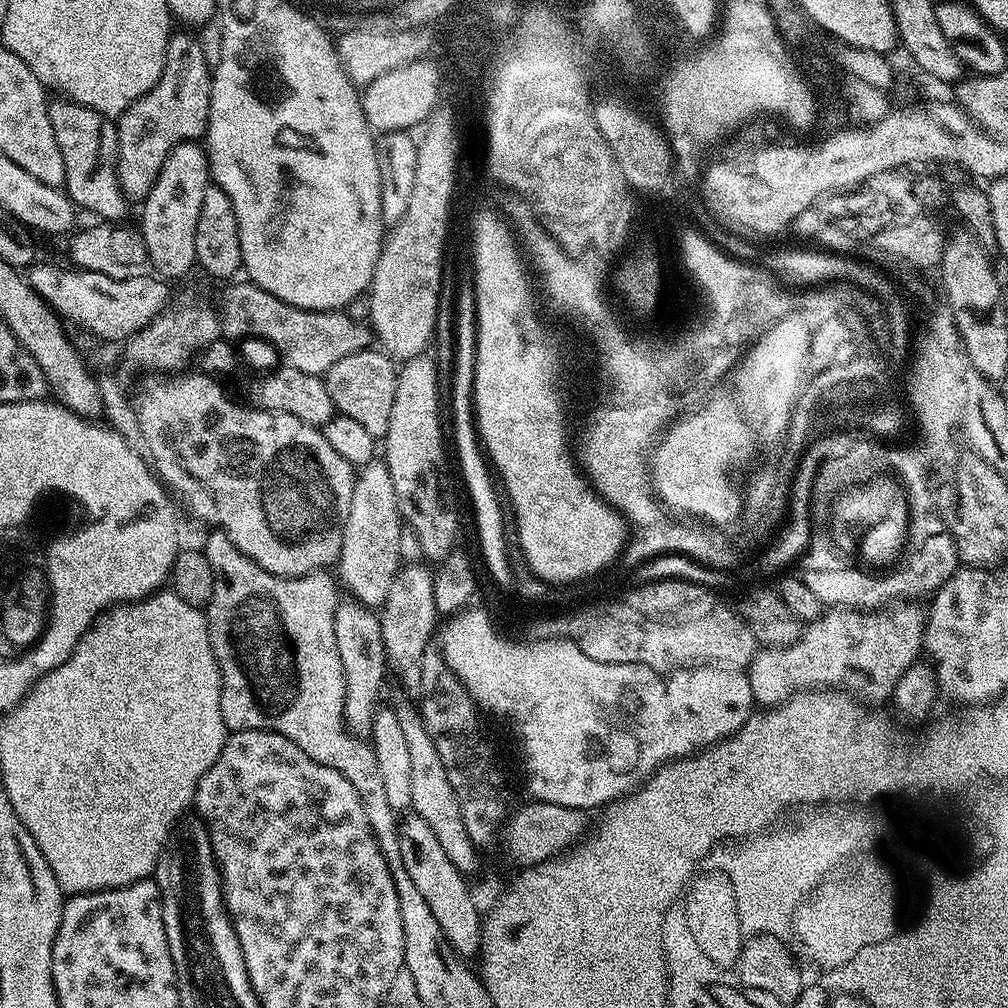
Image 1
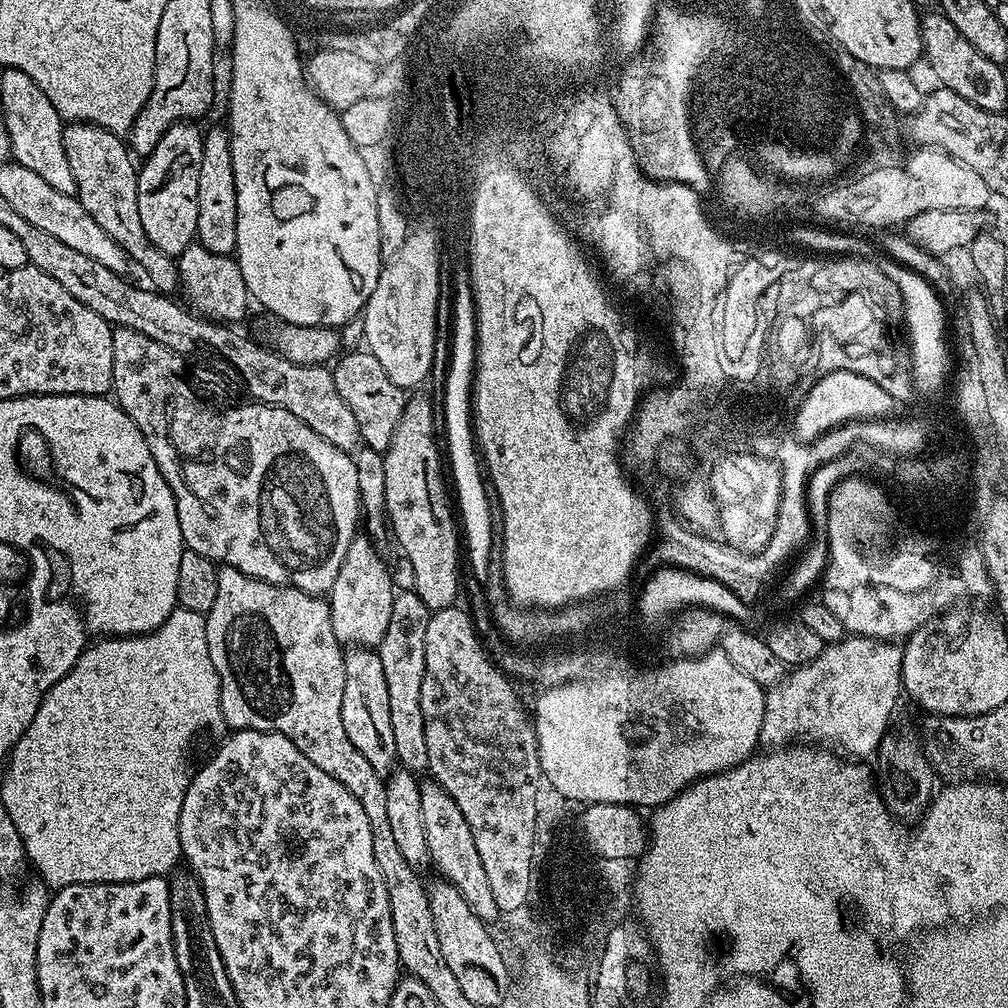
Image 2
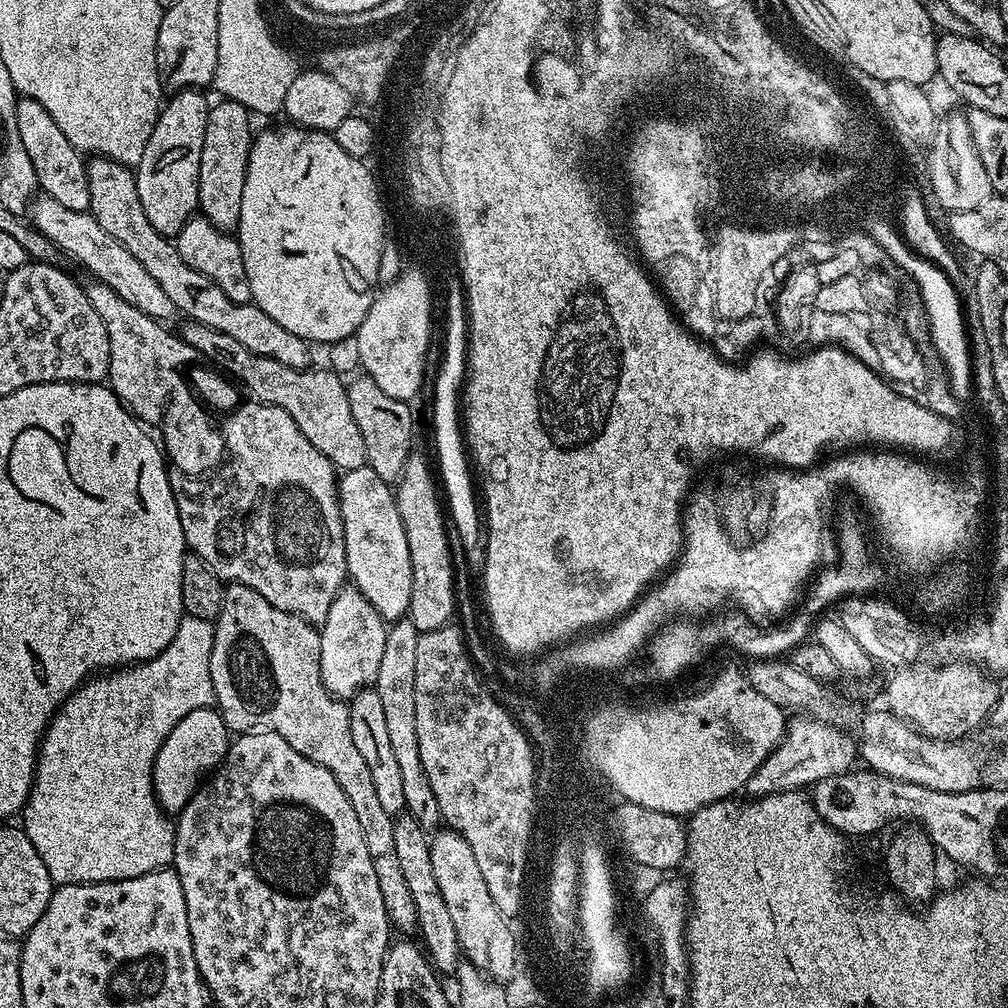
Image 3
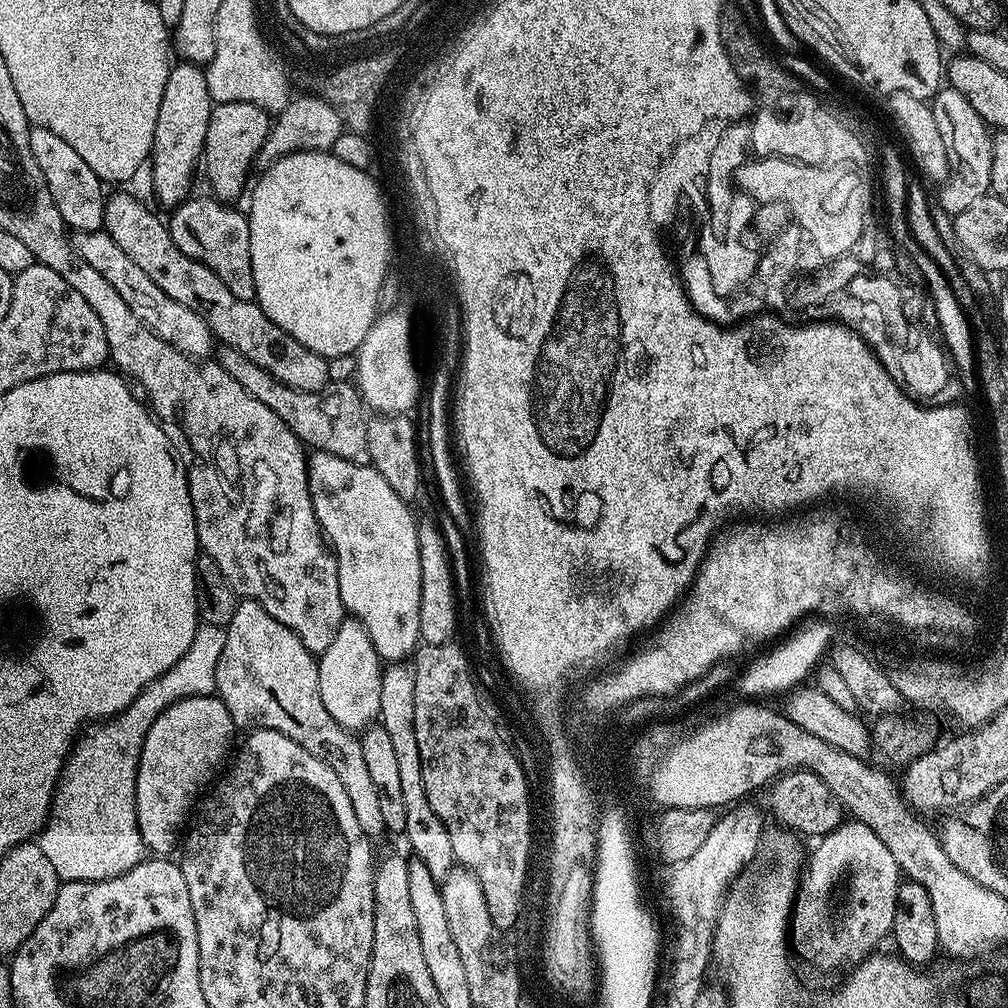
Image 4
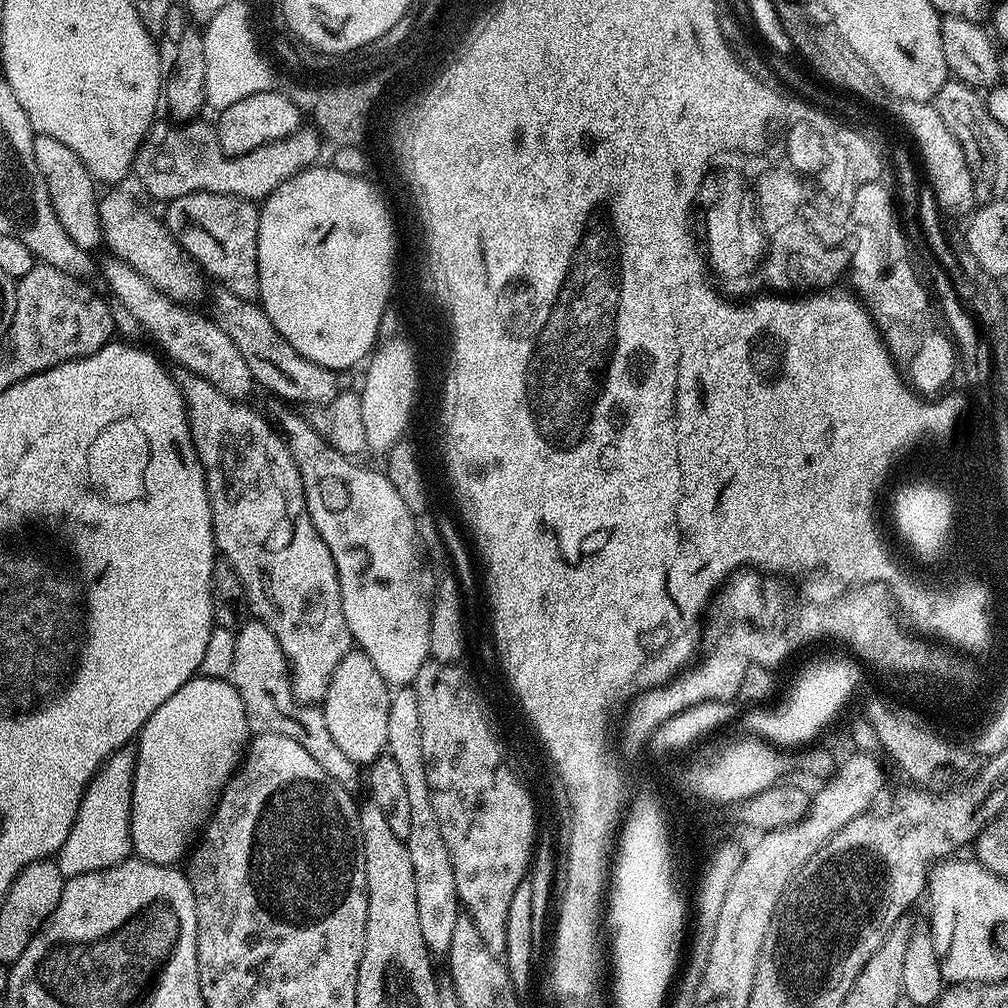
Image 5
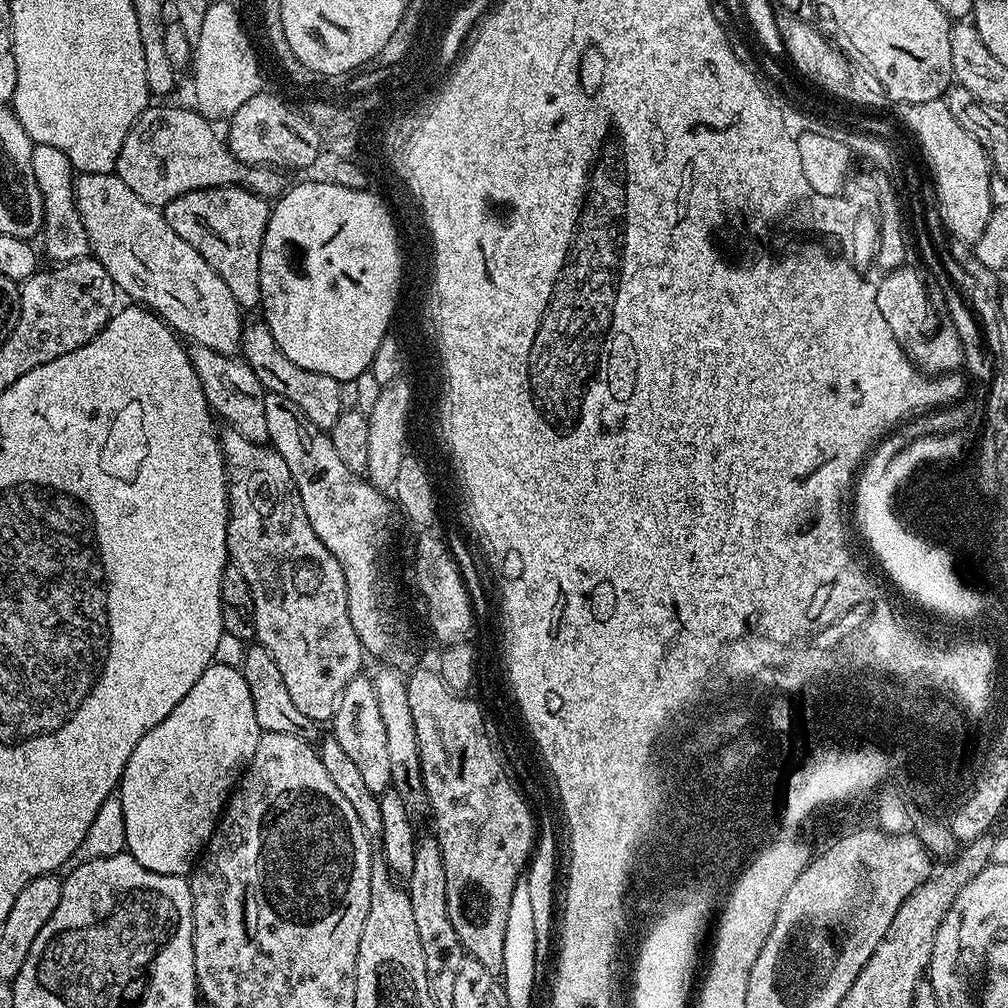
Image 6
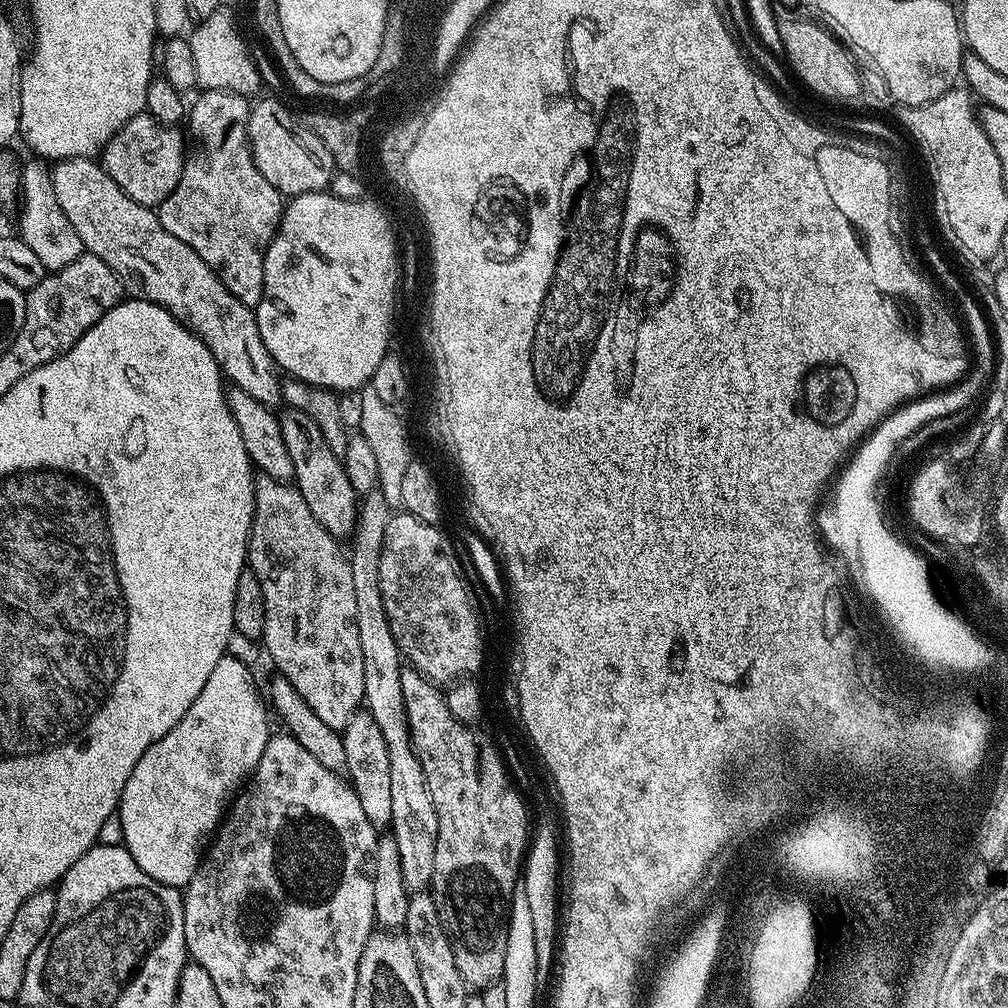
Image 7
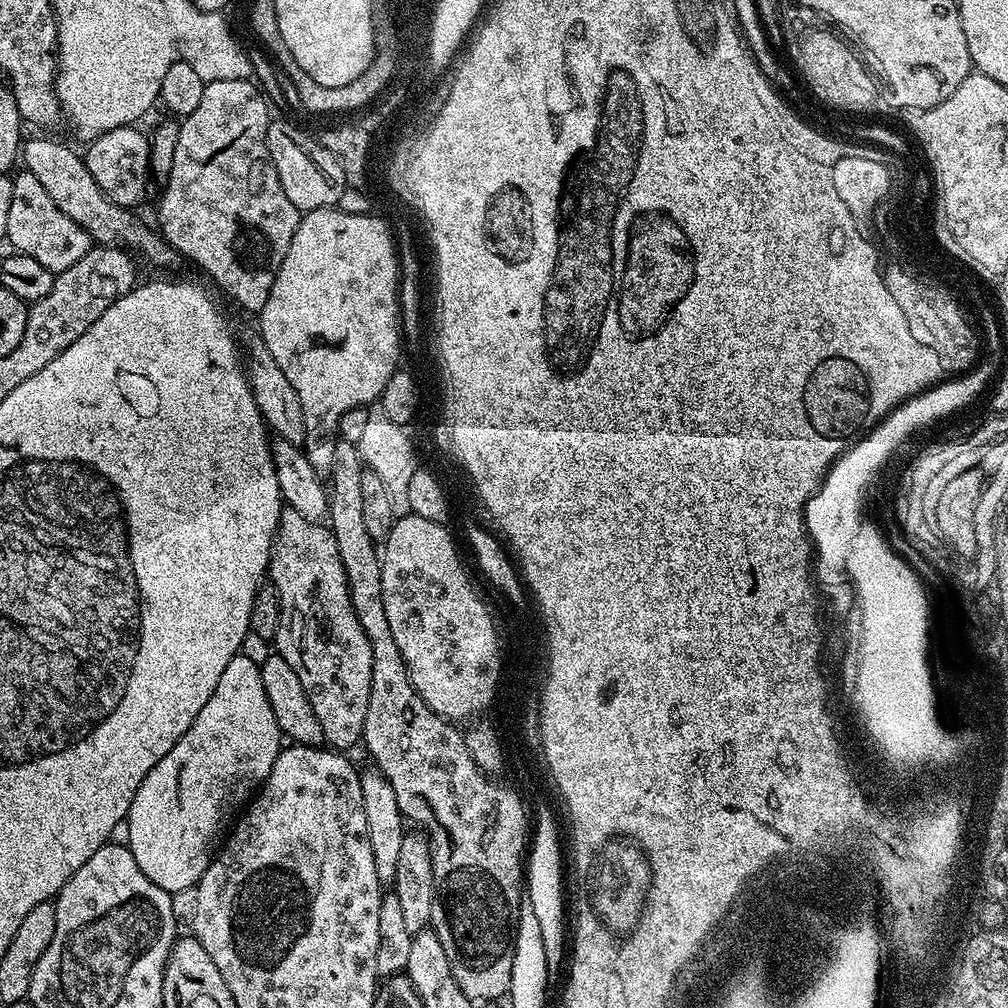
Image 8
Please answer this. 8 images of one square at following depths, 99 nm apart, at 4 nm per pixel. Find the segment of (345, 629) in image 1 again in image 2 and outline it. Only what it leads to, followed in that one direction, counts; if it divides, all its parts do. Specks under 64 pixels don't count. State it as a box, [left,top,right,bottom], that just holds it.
[342,650,397,777]

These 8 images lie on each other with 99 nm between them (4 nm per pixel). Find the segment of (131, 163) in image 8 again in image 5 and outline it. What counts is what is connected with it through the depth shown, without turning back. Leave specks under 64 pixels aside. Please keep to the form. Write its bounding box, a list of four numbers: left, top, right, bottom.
[134,118,320,202]

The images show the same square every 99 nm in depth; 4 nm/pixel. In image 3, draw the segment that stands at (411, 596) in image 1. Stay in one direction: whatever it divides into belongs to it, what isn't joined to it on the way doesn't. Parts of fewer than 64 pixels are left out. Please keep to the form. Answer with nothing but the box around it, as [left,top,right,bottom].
[374,618,442,830]

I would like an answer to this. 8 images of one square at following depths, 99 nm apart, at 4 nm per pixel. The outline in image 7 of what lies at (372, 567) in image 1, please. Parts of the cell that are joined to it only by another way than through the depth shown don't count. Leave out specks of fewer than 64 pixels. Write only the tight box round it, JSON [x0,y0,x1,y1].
[343,710,392,830]

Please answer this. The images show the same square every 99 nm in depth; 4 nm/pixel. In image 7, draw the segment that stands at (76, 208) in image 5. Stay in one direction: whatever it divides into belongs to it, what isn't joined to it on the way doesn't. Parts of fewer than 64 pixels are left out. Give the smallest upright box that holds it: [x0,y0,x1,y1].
[18,158,85,272]

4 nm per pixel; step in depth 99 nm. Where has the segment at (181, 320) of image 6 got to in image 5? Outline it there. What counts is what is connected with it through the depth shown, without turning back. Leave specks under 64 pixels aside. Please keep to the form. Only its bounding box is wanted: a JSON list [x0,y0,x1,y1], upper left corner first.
[99,192,205,306]

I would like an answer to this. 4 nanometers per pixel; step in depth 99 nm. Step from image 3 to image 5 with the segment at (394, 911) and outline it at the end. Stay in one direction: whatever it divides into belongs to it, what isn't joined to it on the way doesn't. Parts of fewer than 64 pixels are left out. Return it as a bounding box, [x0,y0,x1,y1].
[230,618,362,793]

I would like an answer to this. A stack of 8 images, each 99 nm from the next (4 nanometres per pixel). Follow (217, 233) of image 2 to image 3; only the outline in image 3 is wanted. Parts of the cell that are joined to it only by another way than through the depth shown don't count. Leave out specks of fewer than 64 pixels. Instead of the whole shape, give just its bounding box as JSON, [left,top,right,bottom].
[198,98,254,233]

